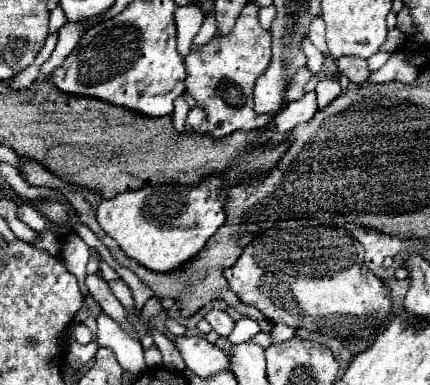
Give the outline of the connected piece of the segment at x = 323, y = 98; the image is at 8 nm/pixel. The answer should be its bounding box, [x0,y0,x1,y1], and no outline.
[316,77,342,109]

